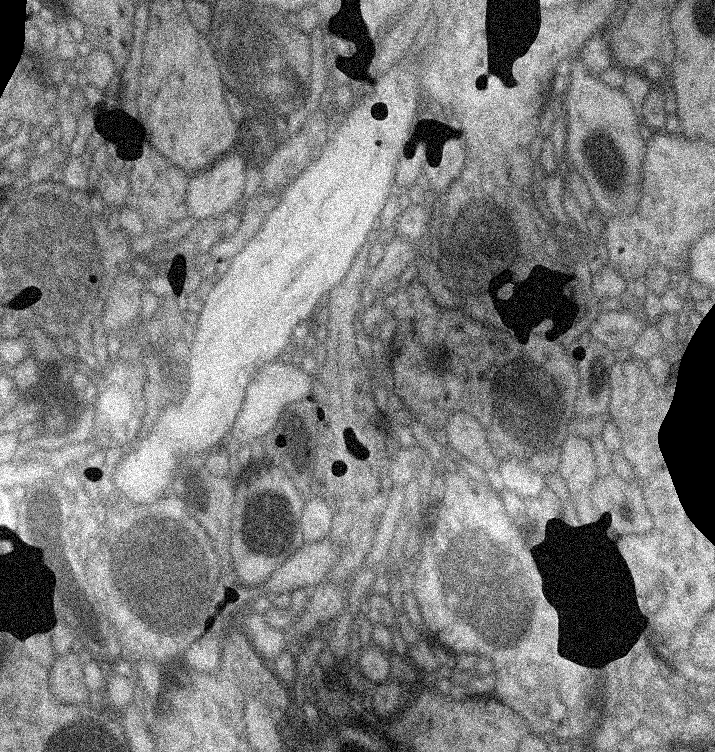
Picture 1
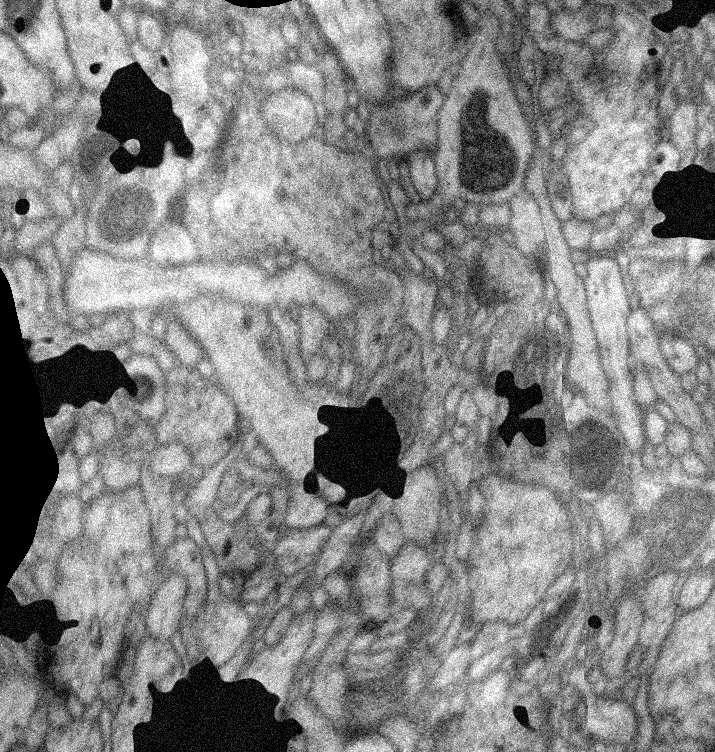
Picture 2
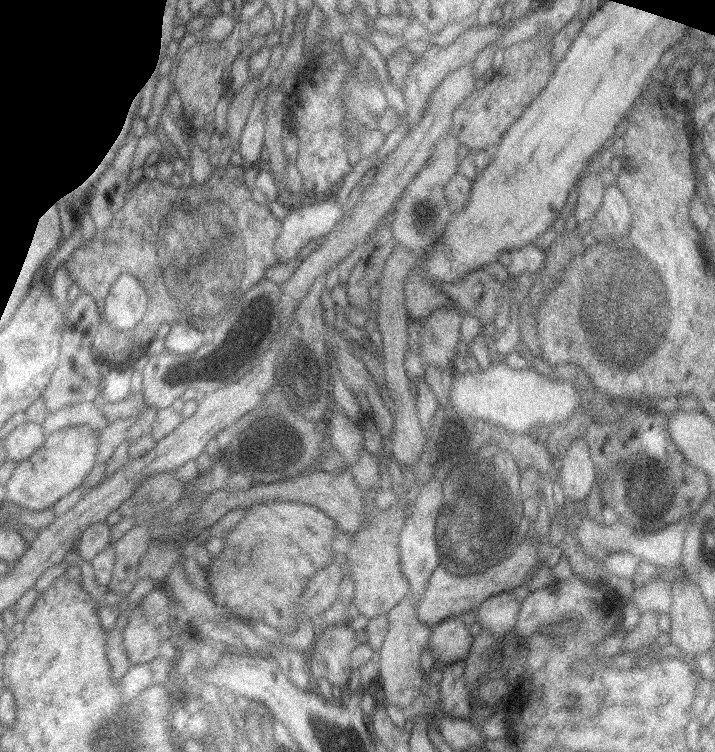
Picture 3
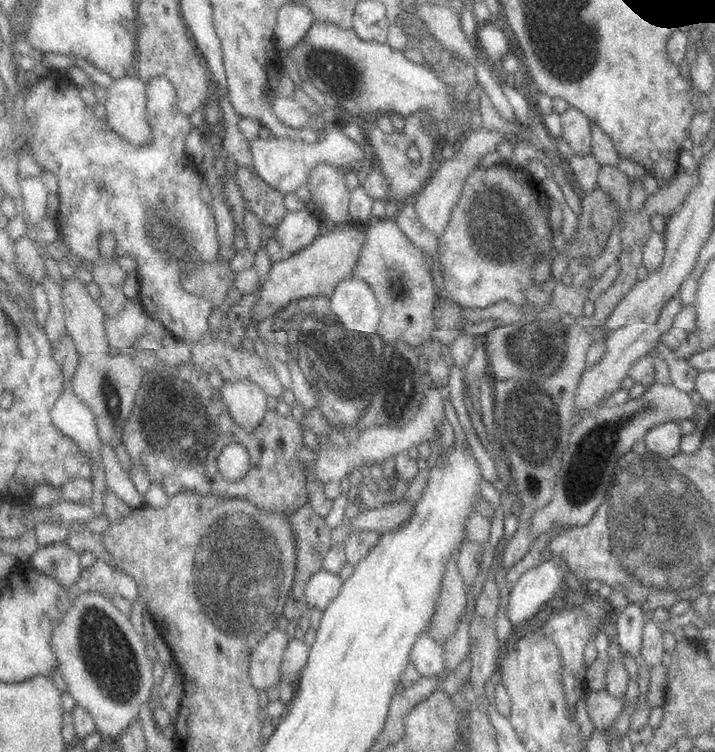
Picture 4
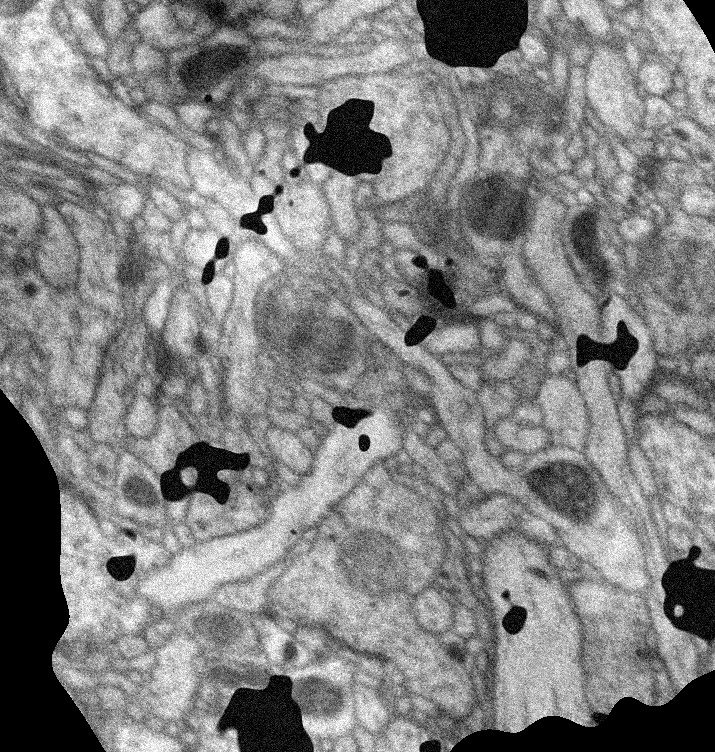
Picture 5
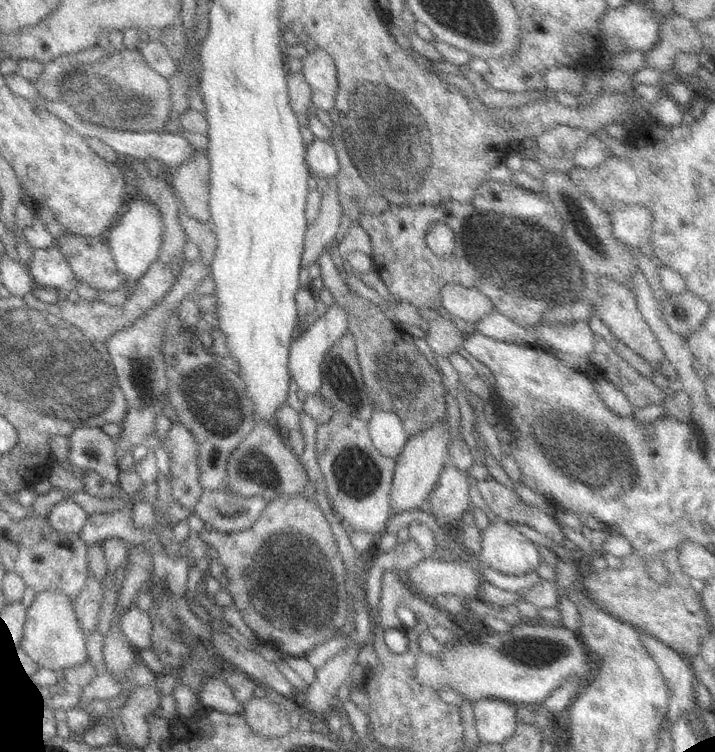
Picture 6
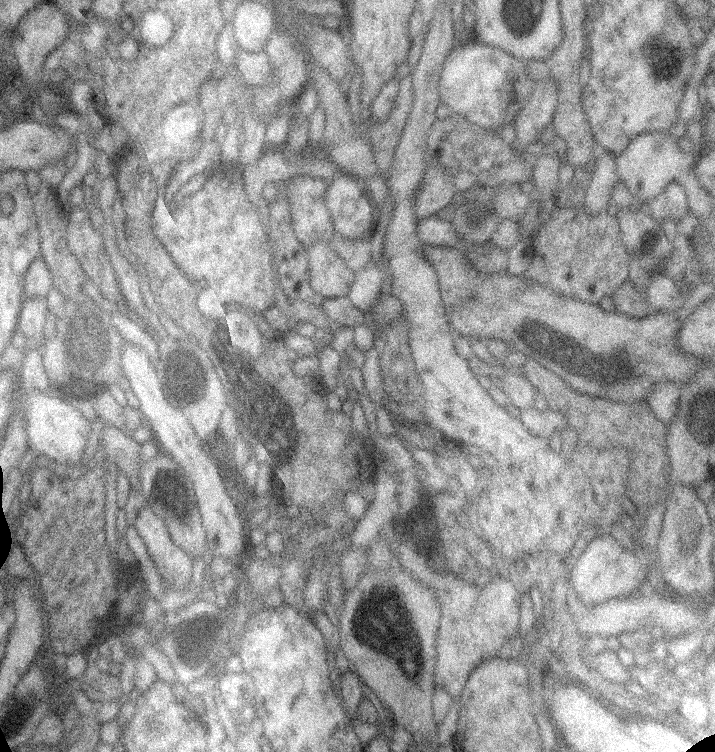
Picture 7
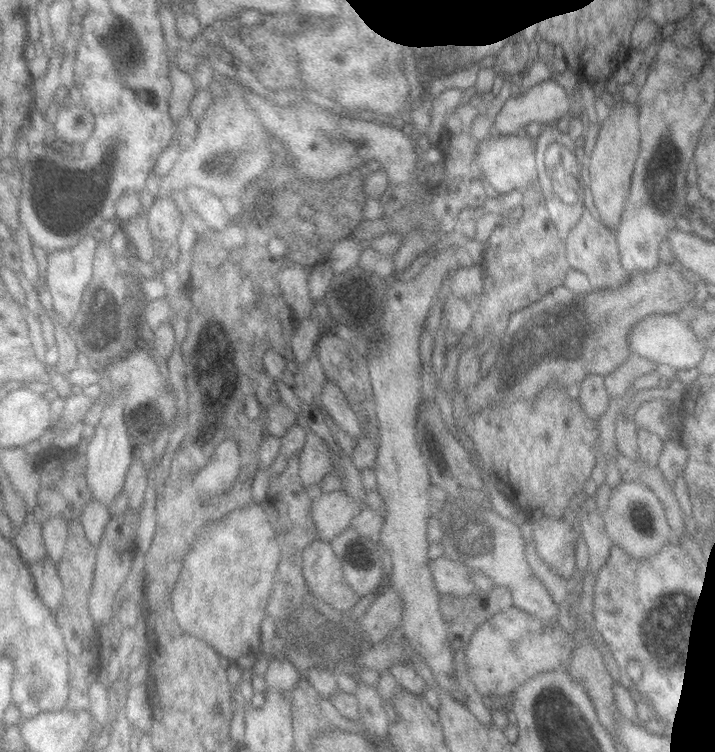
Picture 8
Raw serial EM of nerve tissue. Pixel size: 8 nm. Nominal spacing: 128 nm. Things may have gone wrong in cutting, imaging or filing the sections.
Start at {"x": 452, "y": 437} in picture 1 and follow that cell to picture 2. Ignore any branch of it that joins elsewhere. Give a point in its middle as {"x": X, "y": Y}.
{"x": 313, "y": 327}

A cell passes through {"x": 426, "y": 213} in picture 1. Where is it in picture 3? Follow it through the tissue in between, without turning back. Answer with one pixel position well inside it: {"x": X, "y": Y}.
{"x": 527, "y": 259}

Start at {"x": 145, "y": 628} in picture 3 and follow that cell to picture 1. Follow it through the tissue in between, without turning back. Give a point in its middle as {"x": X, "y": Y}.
{"x": 66, "y": 681}

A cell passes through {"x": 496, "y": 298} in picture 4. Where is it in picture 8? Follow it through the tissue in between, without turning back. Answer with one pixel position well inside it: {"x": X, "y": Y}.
{"x": 223, "y": 586}

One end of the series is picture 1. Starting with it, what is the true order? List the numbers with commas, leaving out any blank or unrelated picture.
1, 6, 4, 3, 5, 2, 7, 8

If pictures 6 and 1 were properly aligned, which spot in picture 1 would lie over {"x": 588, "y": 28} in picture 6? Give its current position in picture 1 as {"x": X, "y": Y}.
{"x": 701, "y": 240}

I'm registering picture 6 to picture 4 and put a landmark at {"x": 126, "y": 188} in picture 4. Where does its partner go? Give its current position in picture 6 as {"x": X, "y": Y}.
{"x": 650, "y": 487}

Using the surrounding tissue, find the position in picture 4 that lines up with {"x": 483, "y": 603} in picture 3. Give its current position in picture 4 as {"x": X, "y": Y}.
{"x": 270, "y": 280}

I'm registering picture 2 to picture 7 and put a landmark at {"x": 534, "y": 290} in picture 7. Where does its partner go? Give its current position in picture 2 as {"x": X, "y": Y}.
{"x": 254, "y": 411}

